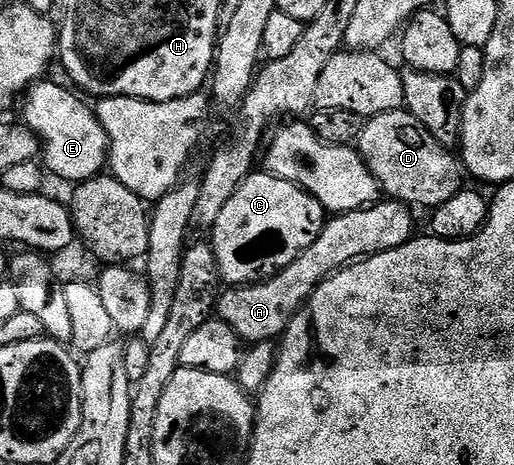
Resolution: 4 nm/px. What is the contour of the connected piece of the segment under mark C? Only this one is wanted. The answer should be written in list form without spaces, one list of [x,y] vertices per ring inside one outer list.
[[[255,170],[231,194],[231,202],[223,206],[211,229],[211,243],[221,279],[226,285],[262,284],[279,274],[323,230],[327,219],[325,207],[307,190],[295,186],[264,170]]]

